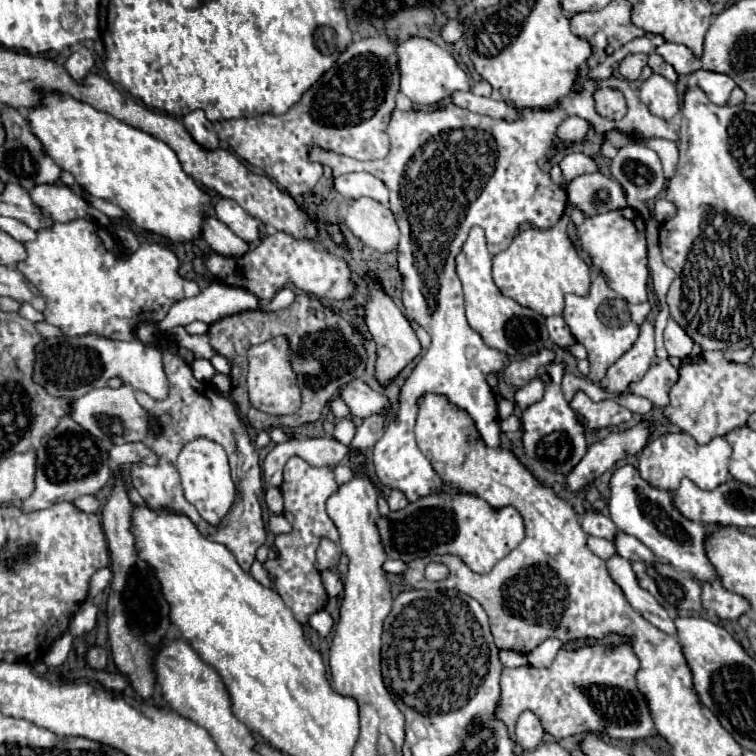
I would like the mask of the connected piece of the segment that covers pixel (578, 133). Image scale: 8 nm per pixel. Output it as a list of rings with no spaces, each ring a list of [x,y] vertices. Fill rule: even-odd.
[[[572,116],[566,118],[560,126],[558,126],[558,138],[564,142],[582,142],[588,134],[588,122],[584,118]]]

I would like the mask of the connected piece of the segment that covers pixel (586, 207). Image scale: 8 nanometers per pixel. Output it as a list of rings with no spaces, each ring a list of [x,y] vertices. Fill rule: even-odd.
[[[602,172],[582,174],[574,178],[568,188],[568,200],[578,206],[586,216],[610,212],[626,206],[624,190],[620,182],[604,176]]]

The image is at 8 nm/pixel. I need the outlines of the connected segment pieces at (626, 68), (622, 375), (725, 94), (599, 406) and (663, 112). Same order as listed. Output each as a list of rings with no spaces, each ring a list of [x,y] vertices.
[[[628,54],[622,62],[620,62],[620,74],[626,80],[638,80],[642,68],[648,62],[648,54]]]
[[[646,320],[640,326],[640,336],[634,342],[634,346],[608,368],[606,390],[618,394],[626,392],[630,382],[640,380],[648,372],[652,358],[654,358],[654,324]]]
[[[698,70],[696,76],[698,76],[698,86],[706,92],[706,96],[714,104],[726,104],[728,102],[730,92],[736,86],[736,82],[728,74],[718,74],[718,72],[710,72],[710,70]]]
[[[578,392],[574,400],[570,402],[570,408],[580,412],[588,420],[590,430],[600,430],[600,428],[610,428],[618,426],[620,422],[628,422],[632,418],[632,412],[616,404],[614,400],[602,400],[602,402],[592,402],[584,392]]]
[[[652,74],[648,80],[644,80],[638,96],[658,118],[672,120],[680,110],[680,98],[674,84],[660,74]]]

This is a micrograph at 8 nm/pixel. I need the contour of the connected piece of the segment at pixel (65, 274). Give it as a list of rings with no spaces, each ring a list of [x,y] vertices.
[[[82,218],[66,224],[56,222],[52,230],[40,230],[34,242],[26,242],[26,250],[28,250],[28,270],[22,264],[18,264],[18,270],[46,298],[46,310],[44,310],[46,322],[58,326],[66,336],[96,334],[114,340],[134,340],[134,328],[140,322],[158,322],[168,314],[174,302],[192,296],[192,286],[188,286],[188,292],[184,292],[184,280],[178,274],[178,258],[170,248],[144,242],[134,254],[124,256],[122,262],[122,252],[116,240],[98,222]]]

